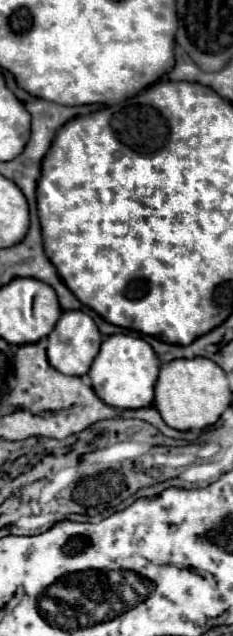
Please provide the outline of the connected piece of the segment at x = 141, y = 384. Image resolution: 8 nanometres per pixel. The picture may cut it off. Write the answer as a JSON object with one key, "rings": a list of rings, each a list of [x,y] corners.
{"rings":[[[112,334],[102,342],[88,376],[98,398],[102,398],[108,406],[124,410],[124,408],[144,408],[152,404],[158,370],[160,360],[146,340],[130,334]]]}

